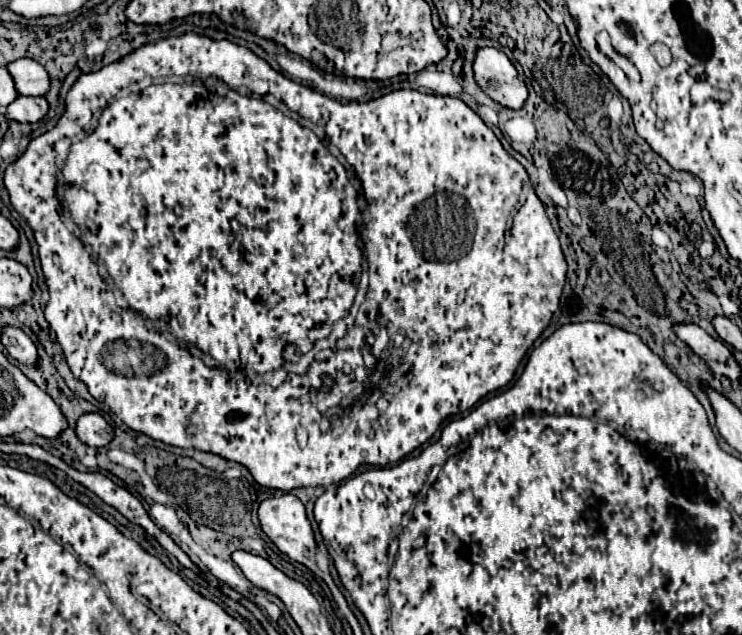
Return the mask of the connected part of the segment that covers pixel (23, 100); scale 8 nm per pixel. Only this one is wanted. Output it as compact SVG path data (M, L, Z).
M19 96L15 102L7 106L7 118L17 120L17 122L39 122L49 110L49 104L45 96L29 98L29 96Z

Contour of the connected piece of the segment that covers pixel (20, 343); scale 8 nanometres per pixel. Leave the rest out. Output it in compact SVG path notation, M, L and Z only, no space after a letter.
M11 326L5 328L3 330L3 344L17 362L23 362L27 366L39 366L37 346L21 328L11 328Z

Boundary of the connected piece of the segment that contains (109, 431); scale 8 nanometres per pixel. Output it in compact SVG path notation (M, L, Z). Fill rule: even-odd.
M85 414L85 416L81 416L77 420L77 436L87 446L103 448L115 438L115 432L113 432L113 428L107 424L107 420L103 416Z

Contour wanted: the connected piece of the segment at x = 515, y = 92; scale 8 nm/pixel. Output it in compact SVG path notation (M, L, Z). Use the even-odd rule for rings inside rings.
M481 48L477 52L475 80L485 94L509 110L521 110L529 98L529 88L501 50Z

